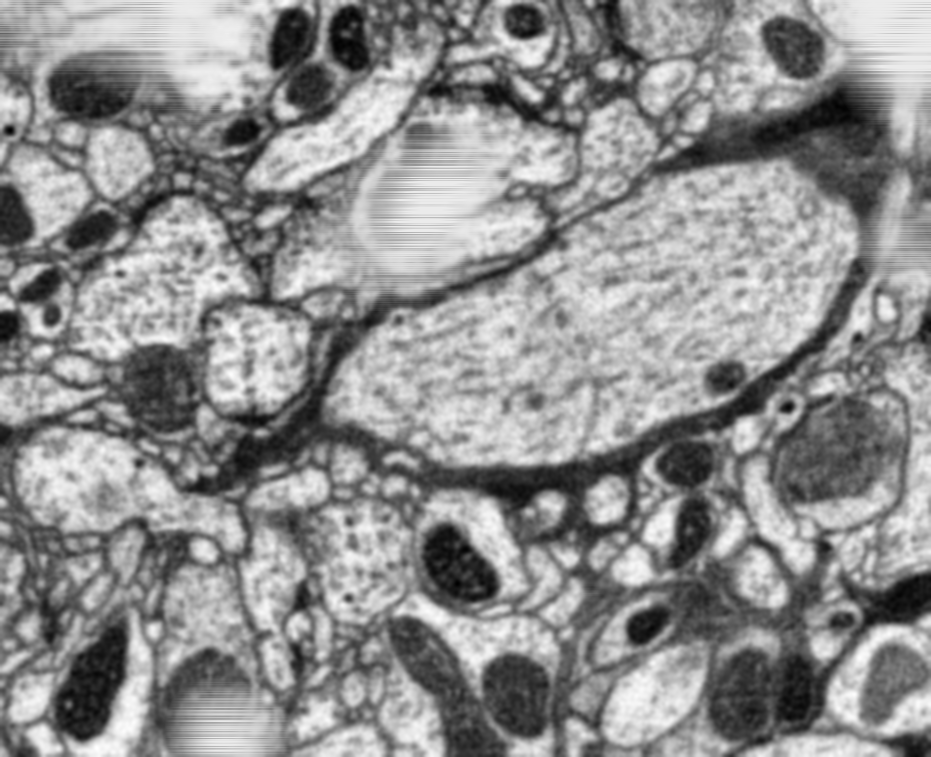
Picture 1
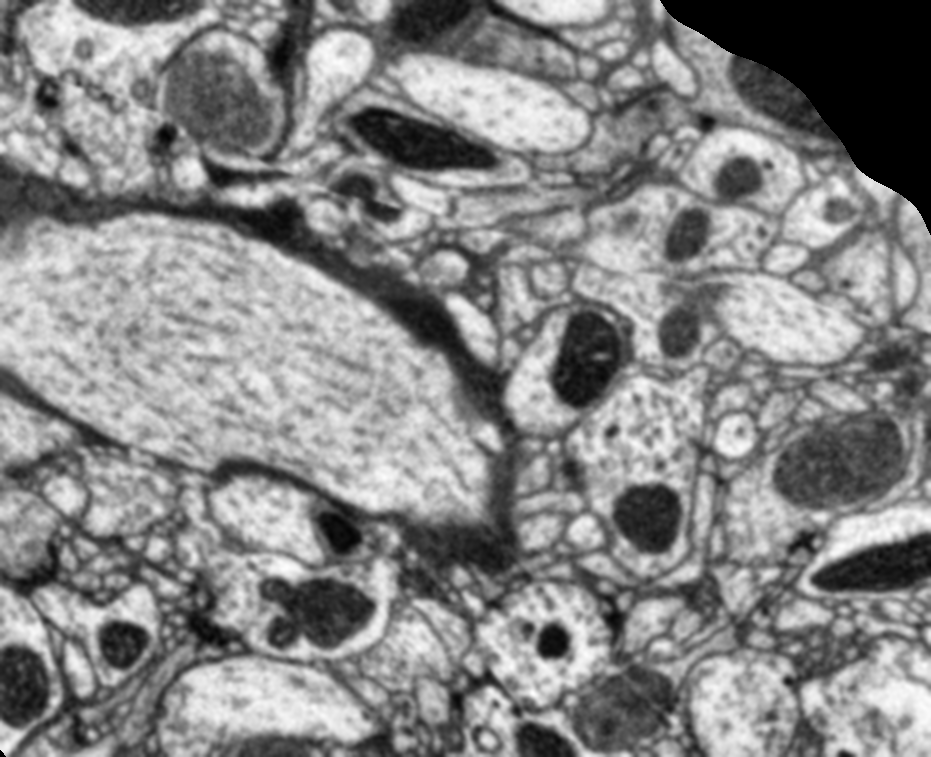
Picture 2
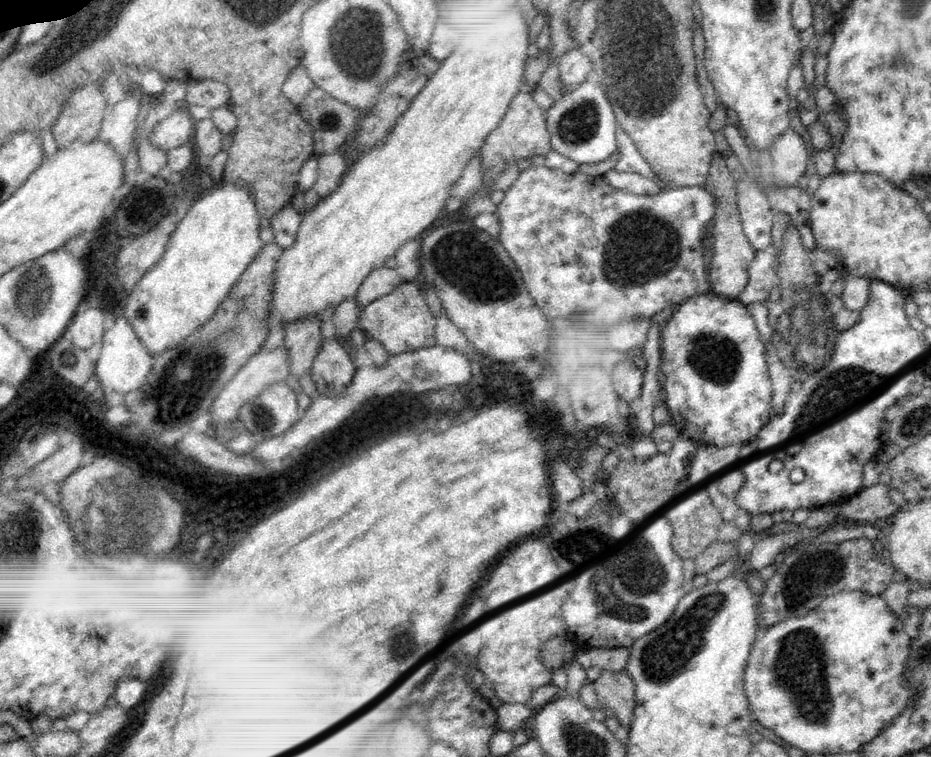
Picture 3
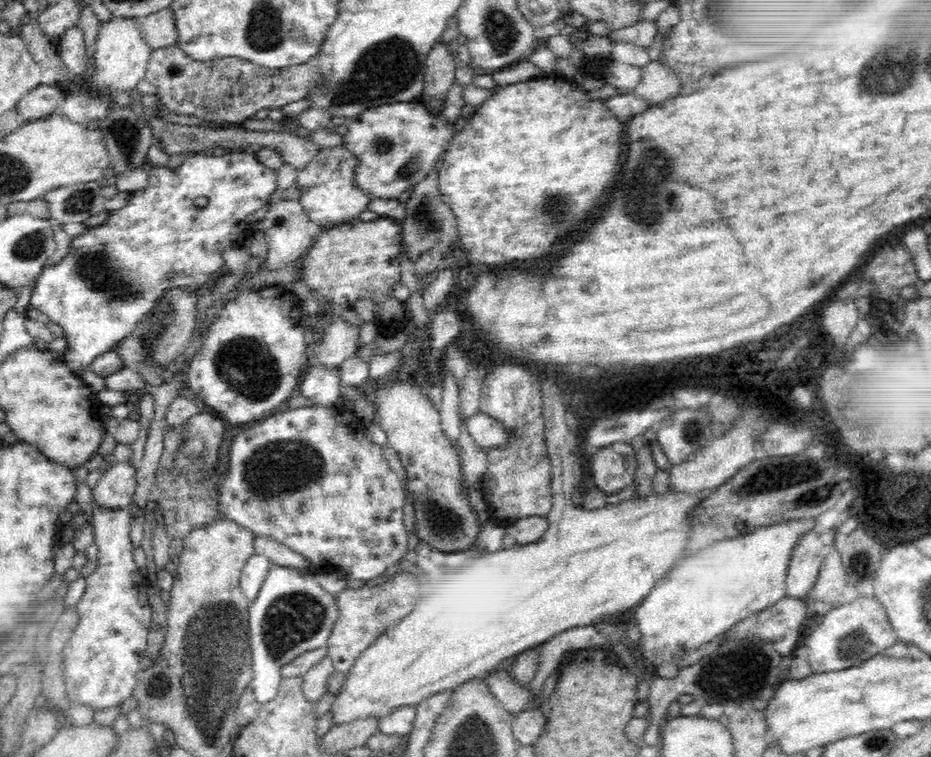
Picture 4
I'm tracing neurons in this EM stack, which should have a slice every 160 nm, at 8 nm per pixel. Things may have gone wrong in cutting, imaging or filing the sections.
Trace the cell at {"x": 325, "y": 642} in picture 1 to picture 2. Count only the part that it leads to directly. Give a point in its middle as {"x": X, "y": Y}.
{"x": 730, "y": 397}

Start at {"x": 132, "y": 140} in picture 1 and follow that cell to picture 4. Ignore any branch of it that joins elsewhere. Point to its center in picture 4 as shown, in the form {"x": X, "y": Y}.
{"x": 121, "y": 58}

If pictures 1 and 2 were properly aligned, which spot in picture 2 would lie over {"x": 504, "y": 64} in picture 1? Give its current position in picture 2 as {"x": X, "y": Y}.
{"x": 162, "y": 629}

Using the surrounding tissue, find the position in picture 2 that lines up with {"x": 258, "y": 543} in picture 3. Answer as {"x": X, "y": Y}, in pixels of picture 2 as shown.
{"x": 240, "y": 242}

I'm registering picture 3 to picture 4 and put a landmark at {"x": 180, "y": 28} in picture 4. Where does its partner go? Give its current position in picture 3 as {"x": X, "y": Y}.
{"x": 873, "y": 629}

